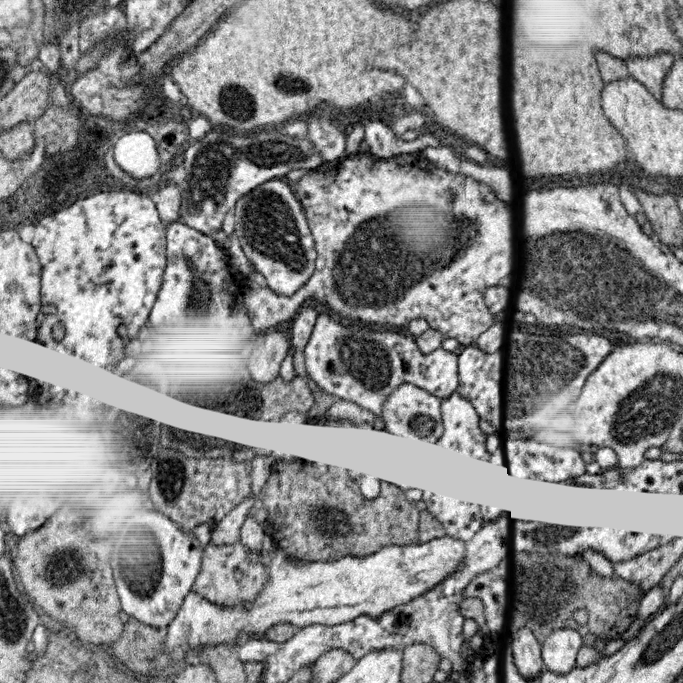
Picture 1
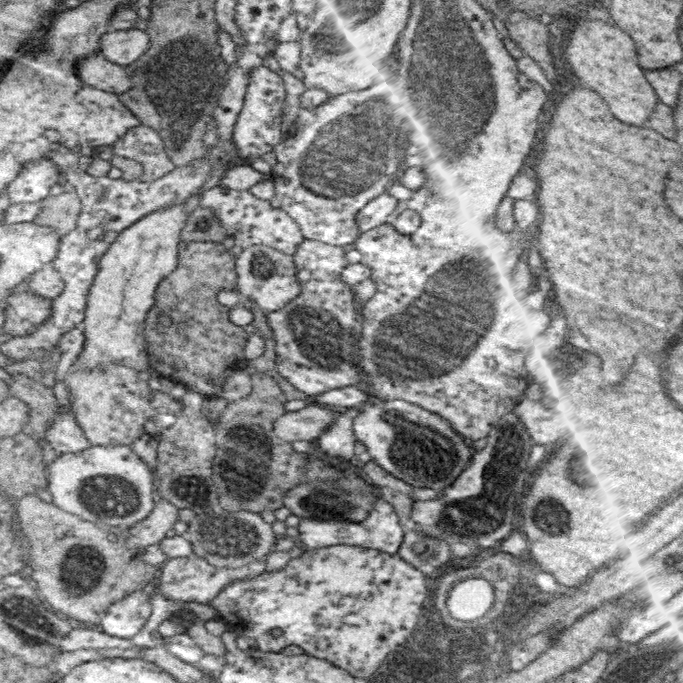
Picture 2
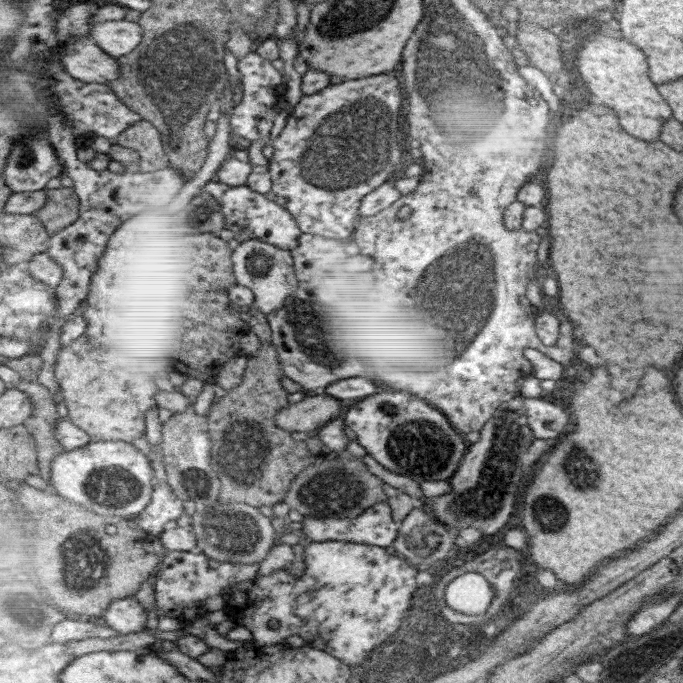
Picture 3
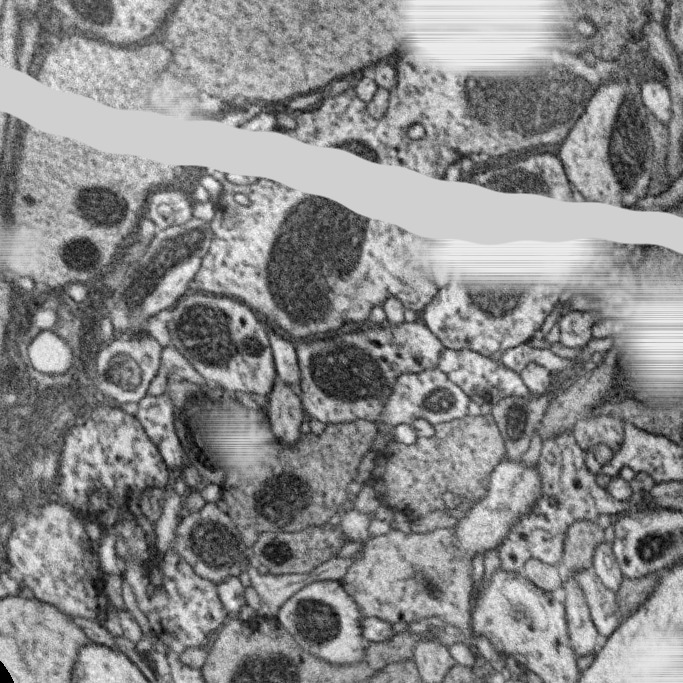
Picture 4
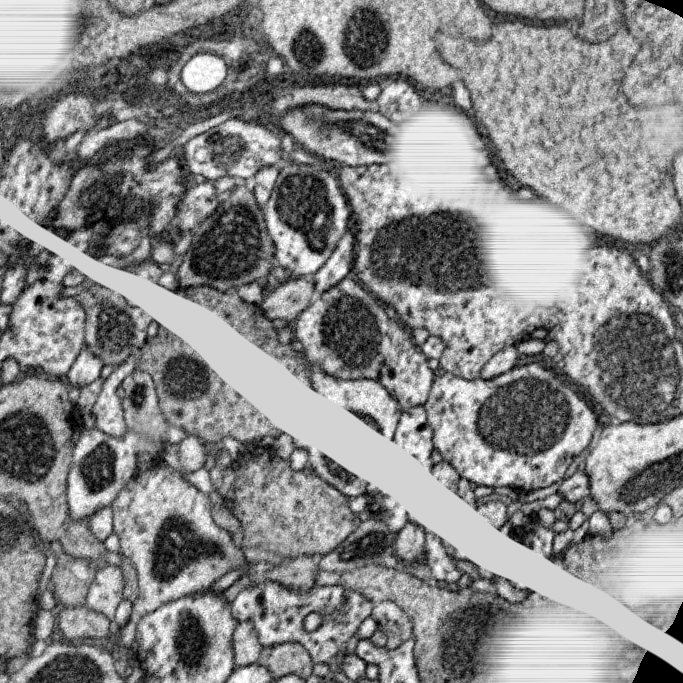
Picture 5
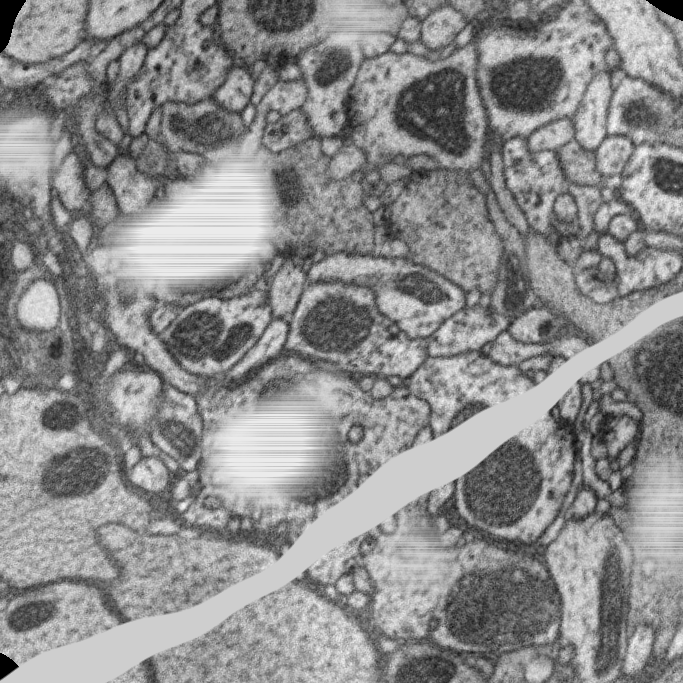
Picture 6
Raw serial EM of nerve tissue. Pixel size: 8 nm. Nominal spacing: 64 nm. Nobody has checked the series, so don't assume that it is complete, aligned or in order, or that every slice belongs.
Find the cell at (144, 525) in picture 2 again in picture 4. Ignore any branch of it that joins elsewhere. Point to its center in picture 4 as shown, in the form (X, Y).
(273, 589)

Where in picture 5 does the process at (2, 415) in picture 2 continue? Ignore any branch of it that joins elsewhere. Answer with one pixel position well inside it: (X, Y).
(107, 587)

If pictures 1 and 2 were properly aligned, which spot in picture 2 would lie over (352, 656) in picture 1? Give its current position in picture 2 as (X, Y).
(56, 272)

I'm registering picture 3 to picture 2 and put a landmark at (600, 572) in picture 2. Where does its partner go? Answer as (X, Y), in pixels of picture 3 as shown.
(595, 564)

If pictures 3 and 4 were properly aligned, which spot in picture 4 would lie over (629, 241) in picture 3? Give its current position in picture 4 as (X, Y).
(301, 13)

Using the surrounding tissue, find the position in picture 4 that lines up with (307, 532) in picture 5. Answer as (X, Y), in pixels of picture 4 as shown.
(475, 460)

